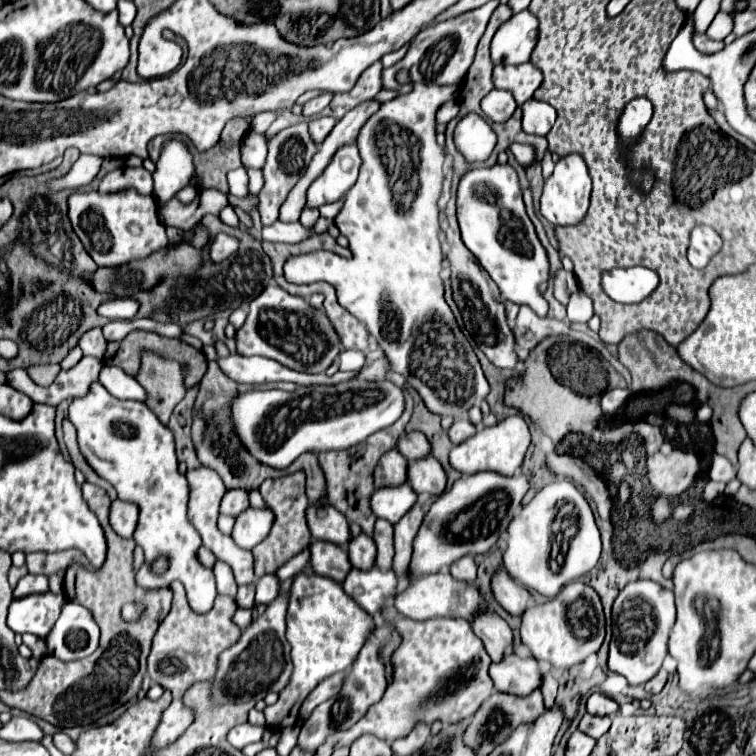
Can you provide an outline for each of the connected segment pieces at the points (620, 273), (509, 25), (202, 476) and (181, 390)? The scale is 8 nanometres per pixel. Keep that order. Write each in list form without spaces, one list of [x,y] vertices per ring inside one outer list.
[[[642,266],[626,268],[626,270],[610,270],[602,274],[604,292],[624,304],[634,304],[644,300],[658,286],[658,276]]]
[[[528,10],[514,14],[508,22],[504,22],[492,38],[490,56],[492,64],[526,64],[530,62],[530,54],[536,46],[538,38],[538,20]]]
[[[200,466],[200,468],[194,468],[194,470],[188,470],[186,472],[186,480],[188,480],[188,488],[190,488],[190,500],[188,500],[188,520],[194,524],[194,528],[198,530],[200,538],[202,538],[202,546],[206,546],[208,550],[212,550],[216,554],[218,560],[226,562],[234,576],[236,576],[236,582],[238,584],[250,584],[254,580],[254,556],[250,550],[242,550],[238,548],[238,544],[234,544],[232,536],[226,536],[218,530],[218,514],[220,514],[220,502],[226,494],[226,486],[222,484],[222,478],[212,470],[212,468],[206,468],[206,466]]]
[[[152,352],[142,354],[142,370],[136,380],[146,390],[146,404],[154,410],[162,424],[168,424],[174,406],[186,394],[182,374],[178,374],[178,362],[164,360]]]

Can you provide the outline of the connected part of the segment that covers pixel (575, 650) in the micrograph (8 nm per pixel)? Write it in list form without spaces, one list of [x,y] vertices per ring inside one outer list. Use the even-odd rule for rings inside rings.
[[[570,582],[556,598],[532,606],[522,614],[520,634],[522,642],[540,662],[548,662],[560,670],[584,662],[590,654],[596,654],[604,642],[604,612],[598,594],[584,582]]]

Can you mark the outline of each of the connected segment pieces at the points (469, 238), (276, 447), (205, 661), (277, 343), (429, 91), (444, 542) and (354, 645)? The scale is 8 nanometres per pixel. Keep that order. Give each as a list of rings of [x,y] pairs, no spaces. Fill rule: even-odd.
[[[494,164],[492,168],[474,168],[466,172],[458,186],[458,224],[462,242],[488,266],[490,278],[500,288],[508,302],[528,304],[542,318],[548,314],[548,302],[538,292],[538,286],[548,280],[548,258],[540,246],[534,226],[526,213],[516,170],[510,164]]]
[[[348,380],[336,386],[298,386],[296,392],[284,390],[250,390],[238,396],[232,404],[234,428],[250,450],[250,454],[262,464],[274,468],[290,466],[304,452],[326,452],[326,450],[346,450],[364,442],[370,434],[392,426],[404,412],[404,390],[388,380],[368,382],[368,380]]]
[[[172,582],[174,602],[170,614],[162,620],[152,650],[148,656],[148,674],[162,688],[170,690],[174,700],[182,700],[186,688],[194,682],[212,680],[218,668],[218,652],[224,652],[242,636],[242,628],[234,624],[232,616],[238,610],[238,604],[232,596],[218,596],[214,608],[208,614],[196,614],[186,600],[184,586],[180,582]]]
[[[270,284],[250,302],[244,326],[236,332],[236,350],[242,356],[264,356],[296,372],[320,374],[340,356],[342,342],[334,332],[324,310],[312,308],[304,298],[288,294],[284,288]]]
[[[414,84],[412,92],[402,94],[390,102],[384,102],[380,110],[372,114],[362,126],[362,132],[358,134],[356,140],[356,146],[362,156],[360,174],[356,184],[344,196],[344,208],[334,218],[334,224],[340,228],[340,232],[344,232],[344,236],[350,242],[352,260],[332,262],[330,268],[318,268],[318,262],[310,262],[308,254],[300,254],[288,258],[284,264],[284,276],[292,284],[312,284],[318,280],[330,282],[338,292],[340,304],[362,324],[366,324],[368,332],[378,340],[380,348],[386,352],[392,364],[392,370],[400,372],[408,380],[408,384],[412,384],[418,390],[426,408],[440,416],[458,416],[466,412],[474,404],[480,404],[490,390],[470,342],[462,334],[450,306],[444,300],[444,282],[440,278],[444,256],[440,252],[440,240],[438,240],[438,232],[440,232],[438,200],[444,184],[446,150],[436,142],[436,112],[444,102],[458,98],[458,88],[460,84],[452,84],[452,86]],[[398,142],[410,142],[410,152],[418,152],[418,164],[416,164],[418,188],[406,212],[402,210],[400,202],[396,202],[394,198],[390,176],[382,162],[384,158],[390,158],[392,148],[398,150]]]
[[[478,472],[458,478],[450,490],[436,498],[426,514],[428,528],[420,528],[414,540],[414,554],[410,564],[412,580],[444,570],[464,554],[488,552],[512,522],[514,512],[520,508],[528,488],[530,484],[524,474],[514,474],[508,478],[498,472]]]
[[[300,574],[290,590],[290,604],[288,604],[288,614],[286,614],[286,638],[292,646],[292,662],[294,662],[294,672],[290,678],[290,684],[280,692],[280,698],[274,706],[266,706],[264,716],[266,716],[266,724],[270,728],[286,728],[286,726],[294,726],[298,722],[300,716],[300,706],[302,700],[306,700],[306,696],[328,676],[340,672],[340,670],[348,670],[354,660],[358,658],[358,652],[362,650],[362,644],[366,644],[366,640],[374,634],[374,618],[366,612],[362,612],[362,608],[358,608],[358,604],[354,604],[354,600],[350,600],[350,596],[346,596],[346,592],[342,590],[342,586],[334,580],[322,578],[322,576],[304,576]]]

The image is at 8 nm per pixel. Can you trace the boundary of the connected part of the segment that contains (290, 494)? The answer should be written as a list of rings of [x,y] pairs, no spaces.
[[[298,470],[294,474],[278,476],[278,478],[266,478],[260,486],[260,494],[264,502],[270,506],[270,510],[276,514],[274,526],[266,540],[258,544],[258,550],[270,550],[270,572],[276,572],[282,564],[286,564],[292,556],[296,556],[308,542],[310,542],[310,530],[306,524],[306,508],[308,498],[304,494],[304,472]]]

